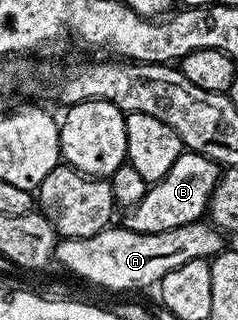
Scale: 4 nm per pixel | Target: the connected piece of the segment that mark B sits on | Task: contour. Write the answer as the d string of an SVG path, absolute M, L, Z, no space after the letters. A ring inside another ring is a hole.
M184 150L177 161L173 161L173 169L169 169L157 183L150 184L145 197L126 212L125 226L137 233L161 233L200 222L207 215L207 206L220 174L220 164L196 151Z

